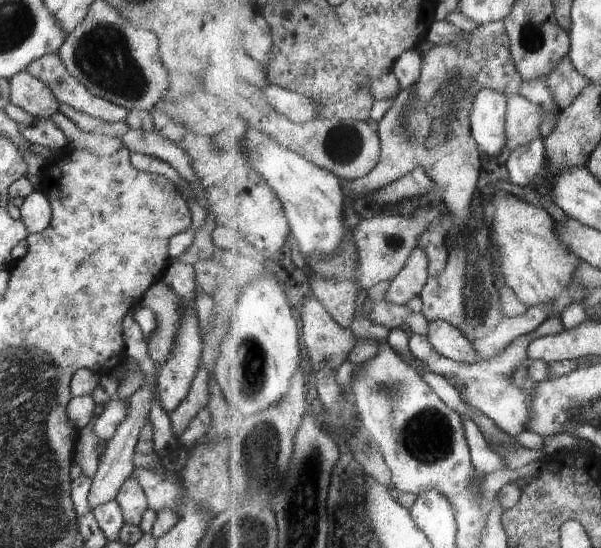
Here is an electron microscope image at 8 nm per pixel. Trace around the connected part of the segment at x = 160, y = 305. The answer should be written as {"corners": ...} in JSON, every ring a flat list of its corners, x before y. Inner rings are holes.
{"corners":[[163,282,147,289,140,301,157,316,157,328,147,338,147,354,155,363,167,362,175,348,175,338,181,330,179,326,185,318,183,312,189,310,190,305]]}

